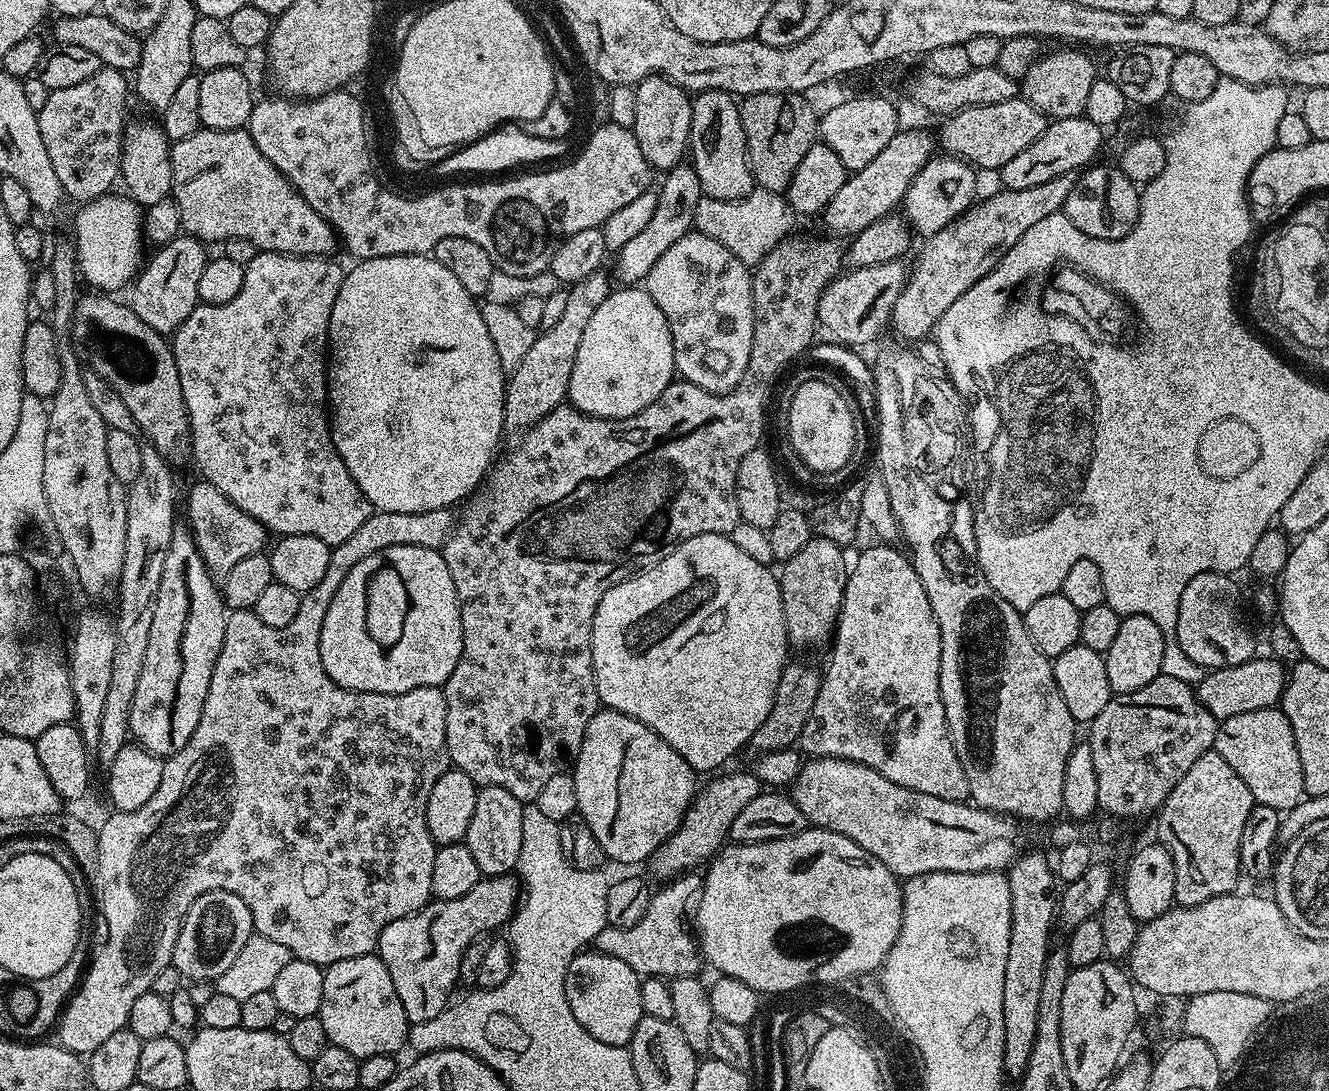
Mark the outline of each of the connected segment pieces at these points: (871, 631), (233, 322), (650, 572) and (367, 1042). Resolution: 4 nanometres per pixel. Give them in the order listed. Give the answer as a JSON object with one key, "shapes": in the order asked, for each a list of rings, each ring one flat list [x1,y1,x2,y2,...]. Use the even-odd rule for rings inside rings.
{"shapes":[[[876,542,876,545,874,545,874,546,873,546,873,548,868,548,868,549,866,549,866,550,865,550,865,552,864,552,864,553,862,553,862,554,861,554,861,556,860,556,860,557,858,557,858,558,857,558,857,560,856,560,856,561,855,561,855,560,854,560,854,559,853,559,853,560,852,560,852,561,851,561,851,564,850,564,850,567,849,567,849,570,848,570,848,581,847,581,847,582,846,582,846,586,845,586,845,587,844,587,844,601,843,601,843,602,842,602,842,606,841,606,841,607,840,607,840,617,838,617,838,618,837,618,837,620,836,620,836,631,835,631,835,633,834,633,834,635,833,635,833,637,832,637,832,639,831,639,831,641,830,641,830,649,831,649,831,648,832,648,832,657,830,657,830,658,829,658,829,660,828,660,828,669,827,669,827,668,826,668,826,667,825,667,825,668,824,668,824,669,823,669,823,672,822,672,822,675,821,675,821,678,820,678,820,689,819,689,819,690,818,690,818,699,817,699,817,700,816,700,816,701,814,701,814,710,810,710,810,718,806,718,806,726,802,726,802,734,801,734,801,735,800,735,800,739,799,739,799,741,798,741,798,748,799,748,799,751,800,751,800,752,801,752,801,753,803,753,803,755,804,755,804,756,805,756,805,757,808,757,808,758,815,758,815,757,817,757,817,756,825,756,825,757,826,757,826,758,842,758,842,759,843,759,843,760,849,760,849,761,850,761,850,762,858,762,858,763,859,763,859,764,861,764,861,765,862,765,862,766,870,766,870,770,878,770,878,774,882,774,882,778,890,778,890,782,898,782,898,786,906,786,906,787,907,787,907,788,909,788,909,789,910,789,910,790,918,790,918,794,934,794,934,798,946,798,946,799,947,799,947,800,963,800,963,801,967,801,967,800,968,800,968,799,969,799,969,795,968,795,968,783,967,783,967,782,966,782,966,774,965,774,965,773,964,773,964,771,963,771,963,770,962,770,962,762,958,762,958,754,957,754,957,753,956,753,956,751,955,751,955,750,954,750,954,746,953,746,953,745,952,745,952,739,951,739,951,738,950,738,950,734,949,734,949,733,948,733,948,723,947,723,947,722,946,722,946,710,945,710,945,709,944,709,944,707,943,707,943,706,942,706,942,702,941,702,941,701,940,701,940,631,939,631,939,630,938,630,938,622,937,622,937,621,936,621,936,619,935,619,935,618,934,618,934,610,930,610,930,598,926,598,926,590,922,590,922,578,918,578,918,574,917,574,917,573,916,573,916,571,915,571,915,570,914,570,914,566,913,566,913,565,912,565,912,562,911,562,911,559,909,559,909,557,908,557,908,556,907,556,907,555,905,555,905,553,904,553,904,552,903,552,903,551,901,551,901,552,902,552,902,553,900,553,900,552,899,552,899,550,898,550,898,549,896,549,896,548,892,548,892,547,896,547,896,546,889,546,889,545,888,545,888,544,887,544,887,543,884,543,884,542]],[[257,251,255,258,244,265,244,281,238,298,230,298,230,302,221,304,197,303,190,318,186,318,186,322,182,322,182,326,178,326,171,337,172,353,178,366,178,378,182,382,190,421,190,448,194,456,196,452,196,464,200,467,201,474,209,480,191,488,186,502,188,516,186,522,203,556,204,564,213,577,223,578,242,558,248,558,250,554,263,551,268,544,265,528,276,532,277,537,307,534,336,547,350,538,350,535,354,534,374,511,372,504,362,494,362,490,359,490,346,464,342,462,337,448,334,447,328,419,327,369,320,365,320,352,327,356,330,352,328,347,330,310,334,310,334,298,338,298,338,290,342,286,345,274,345,269,339,268,334,261,335,259,323,256,291,256,281,252],[256,400,270,400,276,406,274,408,276,412,254,412,254,404,258,404]],[[698,534,691,536,679,544,673,552,666,554,651,568,637,572,635,576,618,582,598,602,598,610,594,614,594,630,592,631,592,665,594,678,601,705,613,708,654,730,667,744,686,762,697,774,715,773,743,744,751,741,752,735,766,722,766,714,770,714,770,706,774,706,774,698,778,690,778,682,784,673,785,664,789,663,790,645,788,631,786,630,786,614,782,606,780,581,775,571,767,564,754,562,750,554,745,554,739,546,734,546,731,535,719,536,718,534]],[[376,954,346,958,324,968,322,1006,318,1015,322,1030,328,1035,328,1043,342,1046,342,1050,354,1054,359,1061,374,1058,374,1054,399,1053,399,1048,403,1049,408,1039,410,1025,406,1010,402,1010,390,970,386,970]]]}

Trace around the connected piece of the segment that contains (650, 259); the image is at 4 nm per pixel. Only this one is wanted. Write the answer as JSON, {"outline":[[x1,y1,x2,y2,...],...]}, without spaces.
{"outline":[[681,162,663,173,664,185,656,192,654,218,650,218,647,226,634,237,626,246,616,253,615,279,624,286,636,286,644,282,650,274,651,267,662,254,669,250,680,238,693,231,695,222,695,207,702,197,698,174,692,169,691,163]]}

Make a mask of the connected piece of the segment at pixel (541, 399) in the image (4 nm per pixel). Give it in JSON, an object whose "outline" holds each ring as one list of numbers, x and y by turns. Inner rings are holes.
{"outline":[[601,270,595,272,594,274,590,274,590,278,582,278,582,282,578,282,577,284,571,285,567,289,568,297,566,298,566,307,562,309,562,318,558,322,558,326,554,326,553,328,543,329,537,335,536,341,534,342,534,346,530,346,529,352,526,353,526,358,522,358,522,362,518,362,518,366,514,369,514,371,507,377,505,386,504,386,504,426,505,429,511,430,512,428,516,431,516,434,523,433,525,430,532,427,533,424,537,424,539,420,544,418,546,414,550,414,550,410,554,410,555,408,560,407,561,404,565,403,568,387,570,386,570,374,574,374,574,358,578,358,578,342,582,342,582,334,586,331,586,325,589,324,590,318,594,315,594,310,598,310,598,306,602,306,602,302,606,302,606,298,614,291,613,281,610,279,608,281,608,276,606,274,607,271]]}

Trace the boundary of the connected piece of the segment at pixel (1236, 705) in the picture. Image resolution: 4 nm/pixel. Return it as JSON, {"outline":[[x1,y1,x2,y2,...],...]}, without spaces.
{"outline":[[1253,658,1240,665,1211,669,1195,685,1196,698,1216,721,1234,718,1234,714,1250,714,1250,710,1275,708,1279,705,1280,696,1284,693,1284,685,1288,682,1289,673,1285,665,1275,658,1260,660]]}

